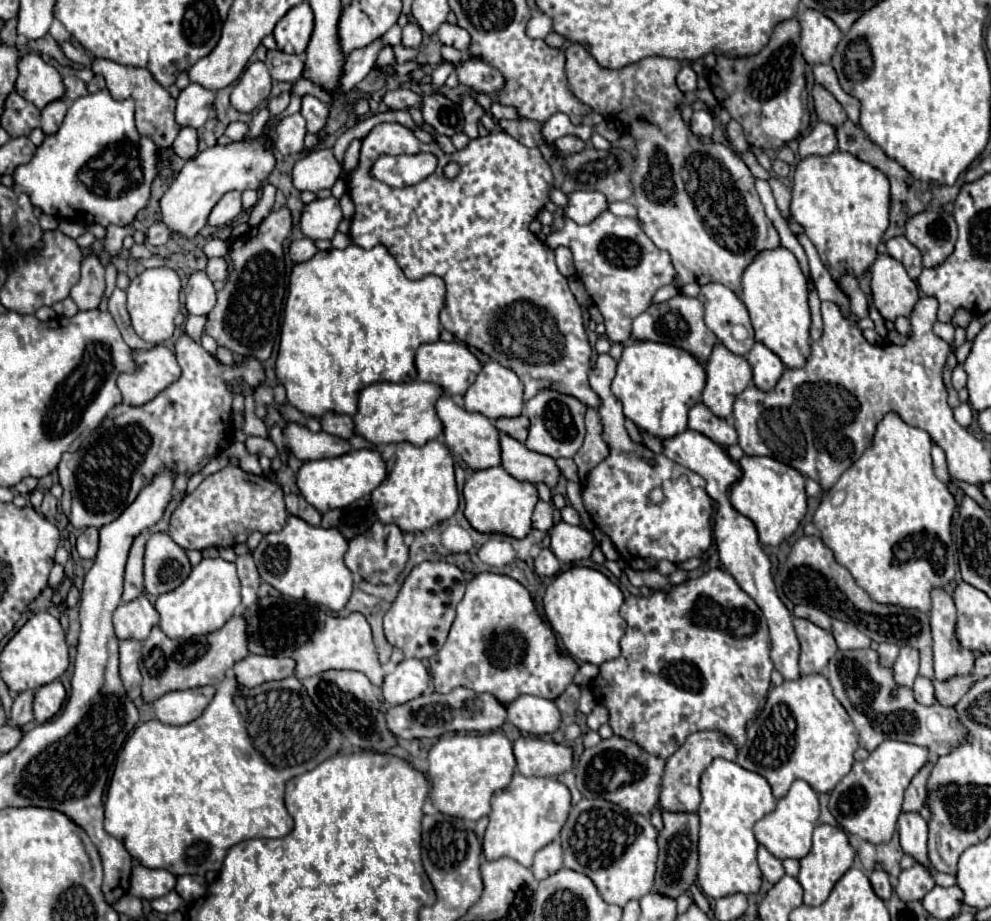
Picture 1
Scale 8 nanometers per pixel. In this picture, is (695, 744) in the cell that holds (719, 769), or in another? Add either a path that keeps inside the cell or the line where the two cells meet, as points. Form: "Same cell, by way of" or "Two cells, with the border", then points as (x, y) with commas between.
Two cells, with the border (697, 813), (701, 802), (699, 781), (702, 772), (712, 763), (712, 760), (715, 760), (716, 758), (724, 758), (724, 760), (736, 761)

